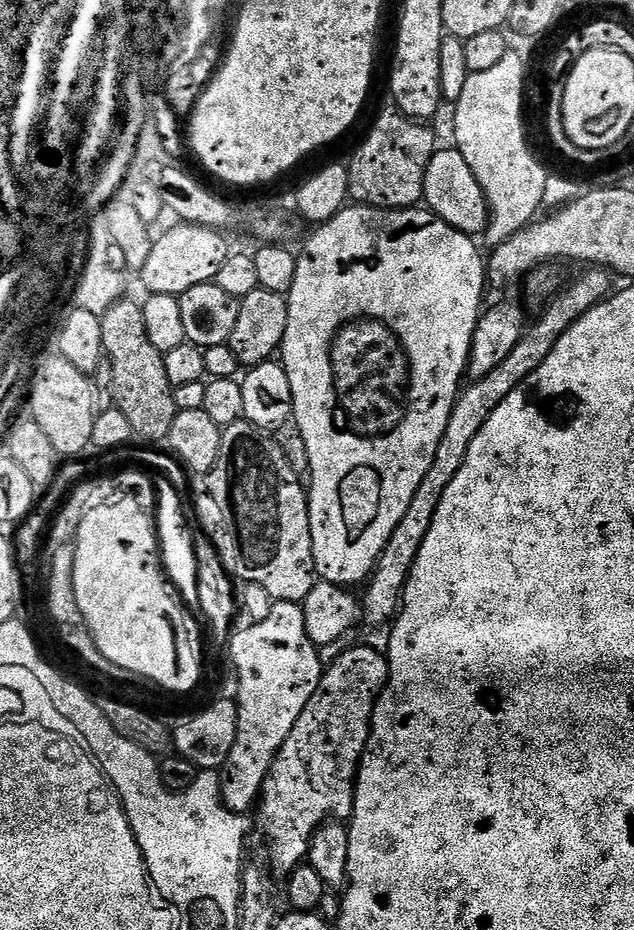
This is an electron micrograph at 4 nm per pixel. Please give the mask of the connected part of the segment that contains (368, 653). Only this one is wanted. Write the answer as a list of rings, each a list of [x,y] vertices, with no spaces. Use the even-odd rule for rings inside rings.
[[[352,648],[349,652],[342,653],[329,668],[327,665],[323,669],[320,681],[318,682],[318,690],[314,690],[310,702],[306,702],[306,710],[302,710],[298,722],[294,722],[294,730],[290,730],[286,742],[282,742],[282,746],[270,766],[268,777],[264,779],[264,789],[260,791],[258,801],[258,812],[260,808],[260,832],[264,835],[265,842],[268,843],[269,862],[267,861],[267,863],[277,877],[279,877],[278,875],[280,875],[280,878],[287,877],[289,872],[292,872],[296,868],[299,868],[301,864],[305,863],[308,855],[308,847],[310,846],[310,838],[323,824],[351,821],[352,811],[354,810],[354,798],[356,797],[356,773],[360,770],[360,759],[363,758],[364,747],[368,744],[368,733],[372,731],[372,712],[375,710],[376,701],[380,699],[380,694],[384,691],[384,686],[387,683],[388,661],[385,653],[383,651],[375,652],[372,648]]]

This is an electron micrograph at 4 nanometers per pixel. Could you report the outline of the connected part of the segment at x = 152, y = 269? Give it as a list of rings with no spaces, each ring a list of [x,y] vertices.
[[[187,222],[177,225],[177,228],[172,228],[153,239],[150,254],[138,273],[138,280],[144,283],[145,293],[179,298],[183,292],[190,290],[190,286],[213,283],[218,274],[218,266],[226,262],[230,245],[220,237],[223,235],[217,229]]]

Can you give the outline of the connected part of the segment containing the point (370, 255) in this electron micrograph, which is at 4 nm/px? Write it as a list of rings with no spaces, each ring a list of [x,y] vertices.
[[[452,146],[449,148],[437,149],[427,166],[426,178],[423,179],[423,201],[441,220],[428,212],[423,212],[423,207],[420,206],[414,208],[345,206],[333,220],[311,229],[312,237],[310,232],[303,241],[304,249],[299,249],[296,257],[294,282],[291,290],[286,293],[288,321],[279,355],[286,370],[286,378],[290,378],[294,425],[296,424],[301,438],[304,439],[304,452],[308,455],[308,468],[312,471],[312,485],[309,483],[306,488],[312,557],[316,576],[326,584],[360,586],[372,575],[376,559],[380,557],[380,552],[386,546],[390,534],[394,534],[394,526],[402,522],[402,514],[406,514],[410,498],[414,498],[418,486],[422,486],[422,478],[426,478],[426,470],[438,450],[438,442],[446,430],[446,422],[461,391],[460,379],[463,381],[466,376],[474,326],[485,303],[483,300],[484,288],[486,289],[486,260],[483,255],[480,257],[481,249],[478,244],[476,249],[475,242],[460,232],[476,235],[481,233],[487,227],[489,215],[484,192],[478,186],[470,166],[467,165],[459,149]]]

